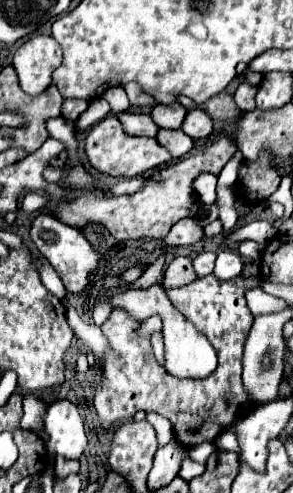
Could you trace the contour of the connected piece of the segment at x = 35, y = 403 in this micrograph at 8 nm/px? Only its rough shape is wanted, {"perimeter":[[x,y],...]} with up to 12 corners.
{"perimeter":[[34,396],[23,399],[19,426],[35,430],[41,437],[47,404]]}

